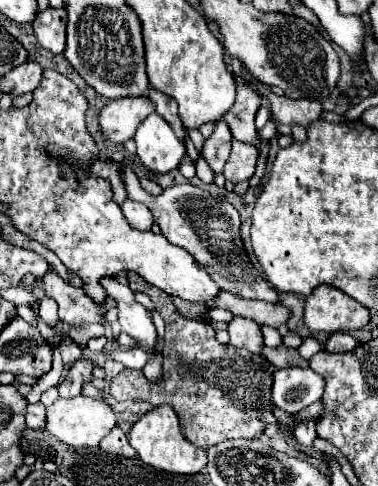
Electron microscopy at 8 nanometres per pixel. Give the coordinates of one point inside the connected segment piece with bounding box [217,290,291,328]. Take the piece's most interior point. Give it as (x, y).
(273, 315)

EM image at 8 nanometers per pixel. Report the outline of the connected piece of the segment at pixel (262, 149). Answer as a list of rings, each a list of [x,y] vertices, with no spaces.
[[[237,80],[237,100],[223,118],[229,124],[235,140],[249,142],[257,146],[259,150],[259,162],[257,162],[255,174],[249,178],[249,188],[257,188],[261,184],[261,178],[265,174],[267,154],[269,154],[269,142],[261,140],[255,130],[255,114],[259,110],[259,102],[261,102],[261,96],[253,92],[249,86],[241,84],[241,80]]]

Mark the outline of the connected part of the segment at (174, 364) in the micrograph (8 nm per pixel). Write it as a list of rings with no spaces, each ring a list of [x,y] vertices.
[[[149,296],[149,298],[153,300],[155,308],[161,312],[161,316],[165,320],[163,380],[159,384],[153,384],[153,382],[147,382],[143,378],[141,370],[125,370],[111,380],[109,390],[111,390],[111,396],[115,400],[119,400],[119,402],[123,402],[123,400],[147,400],[153,406],[169,404],[181,418],[181,428],[183,428],[185,438],[189,442],[197,444],[199,448],[207,448],[207,446],[219,444],[219,442],[229,440],[229,438],[255,438],[255,436],[263,434],[263,428],[267,424],[277,424],[277,420],[273,420],[273,414],[269,412],[273,368],[265,358],[253,356],[245,350],[235,350],[231,346],[219,344],[215,338],[213,326],[209,326],[205,322],[183,318],[177,312],[171,296]]]

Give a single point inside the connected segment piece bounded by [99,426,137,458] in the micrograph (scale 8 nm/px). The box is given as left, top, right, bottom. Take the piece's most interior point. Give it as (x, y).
(116, 442)

